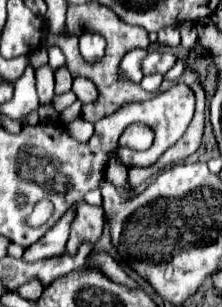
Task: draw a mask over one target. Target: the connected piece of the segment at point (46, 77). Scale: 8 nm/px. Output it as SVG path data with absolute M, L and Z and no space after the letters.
M41 66L35 70L35 80L37 80L37 94L39 102L47 104L53 98L53 70L51 66Z

